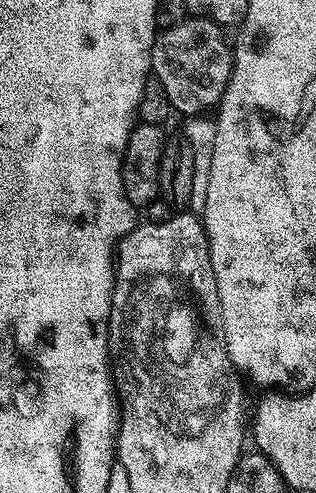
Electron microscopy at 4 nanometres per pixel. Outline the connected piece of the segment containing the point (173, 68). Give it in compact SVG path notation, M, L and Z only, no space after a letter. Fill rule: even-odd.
M185 17L178 25L157 34L152 45L151 74L166 89L173 112L200 117L219 108L232 72L233 48L223 34L221 26L208 17Z

